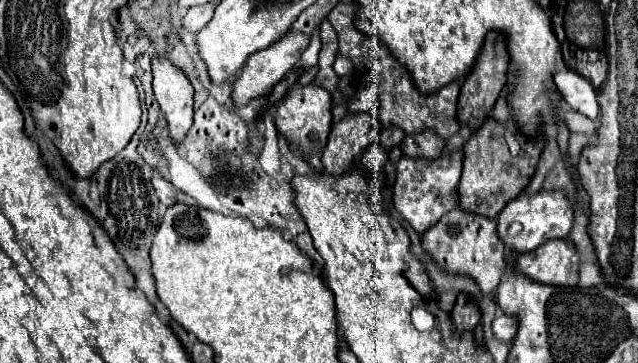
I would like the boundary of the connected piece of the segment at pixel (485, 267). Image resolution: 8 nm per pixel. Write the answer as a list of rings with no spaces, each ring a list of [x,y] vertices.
[[[461,207],[451,209],[435,227],[429,227],[423,235],[423,249],[447,271],[451,273],[467,273],[475,277],[483,293],[491,293],[497,289],[505,261],[505,247],[499,243],[499,235],[495,235],[495,219],[487,219],[483,215],[475,215],[463,211]]]

